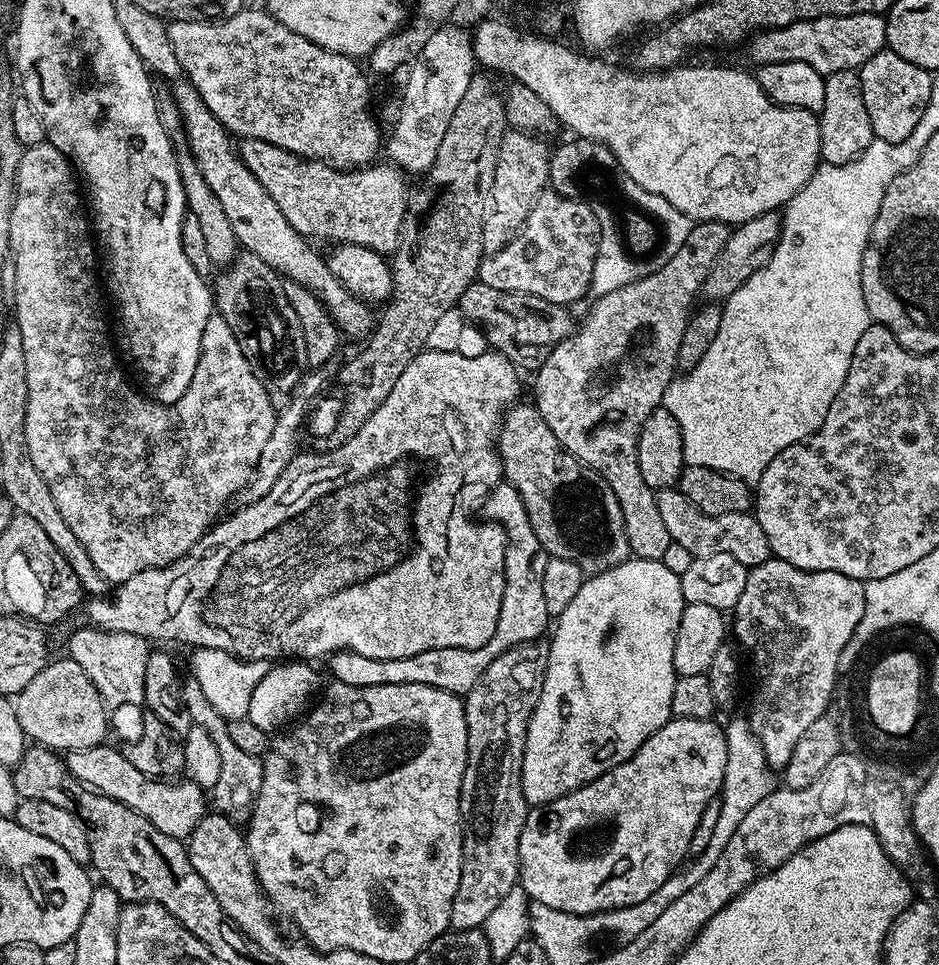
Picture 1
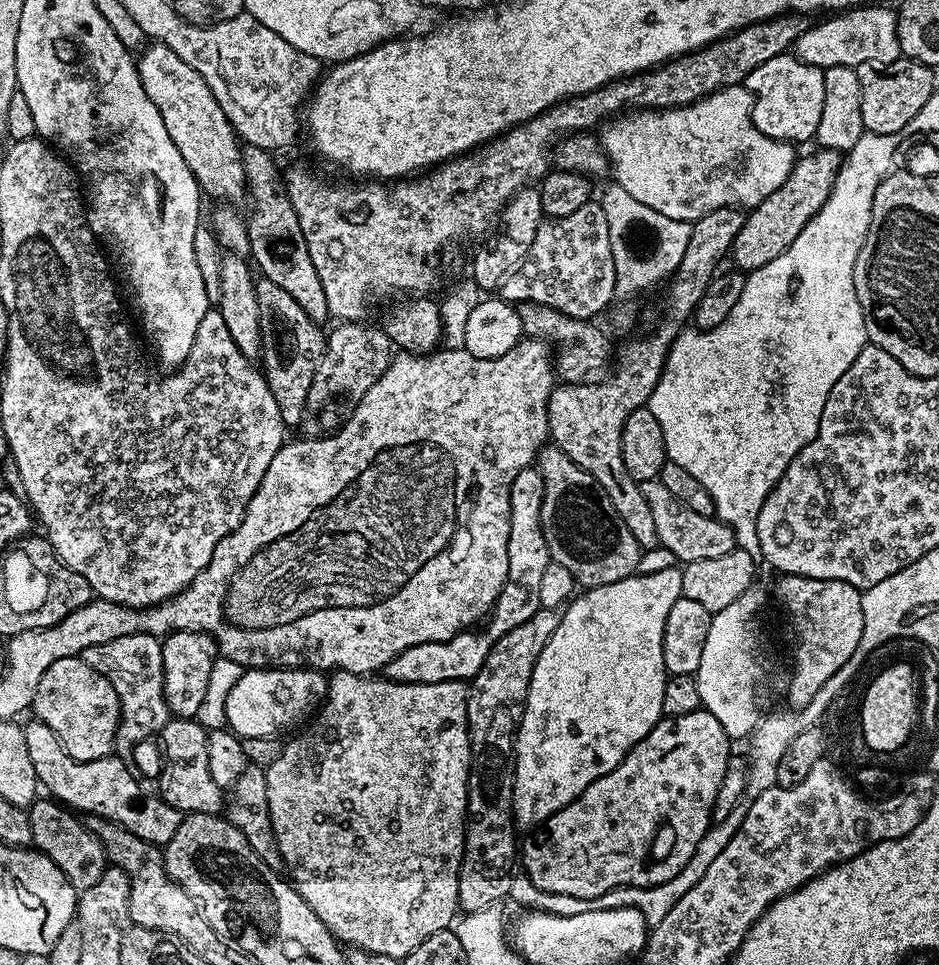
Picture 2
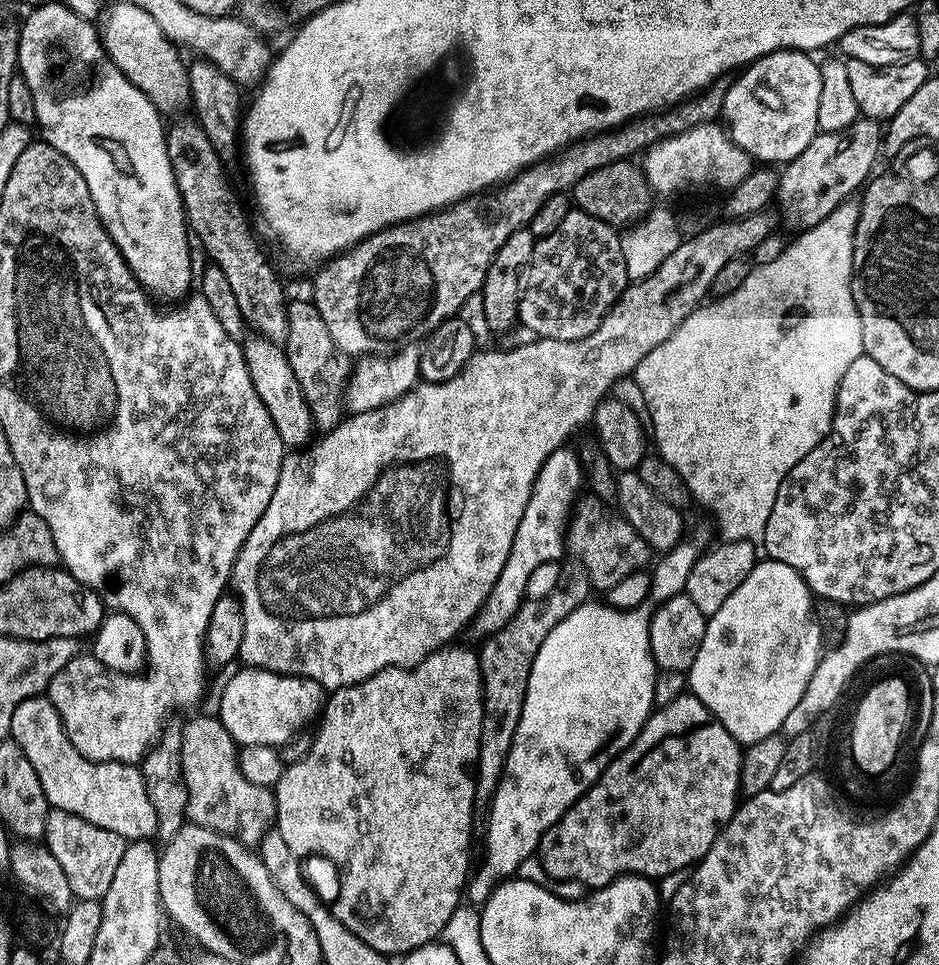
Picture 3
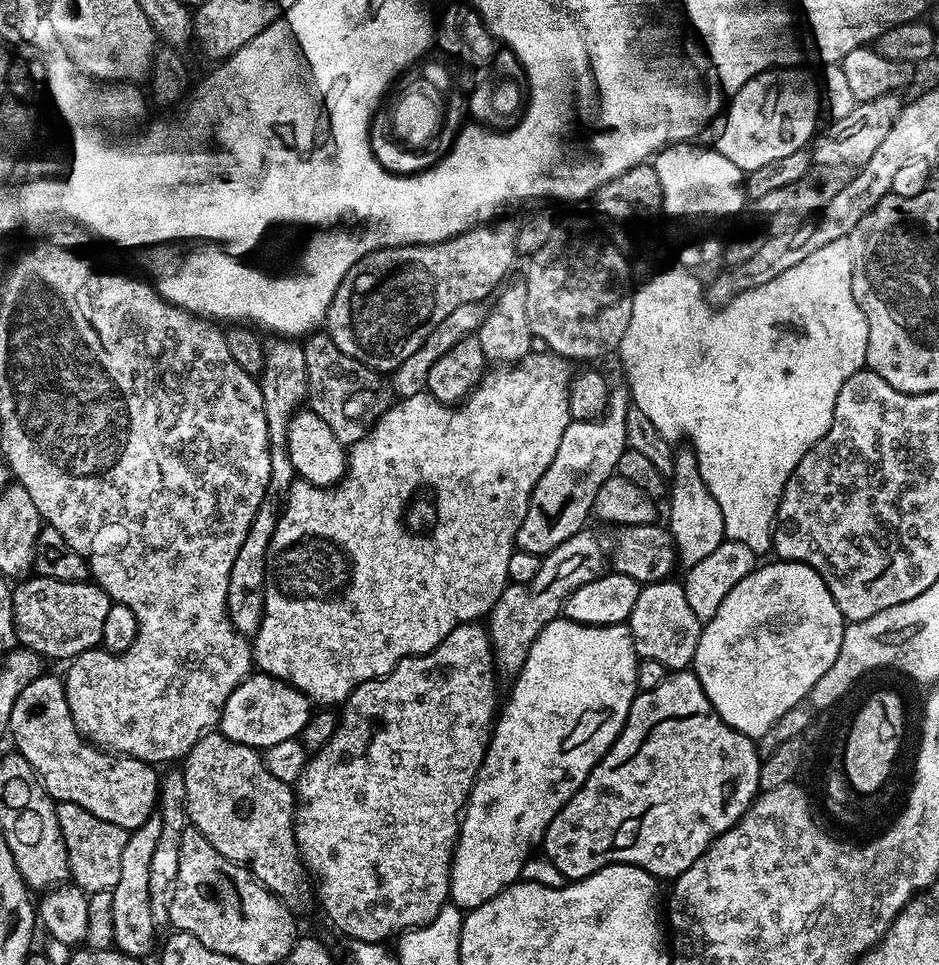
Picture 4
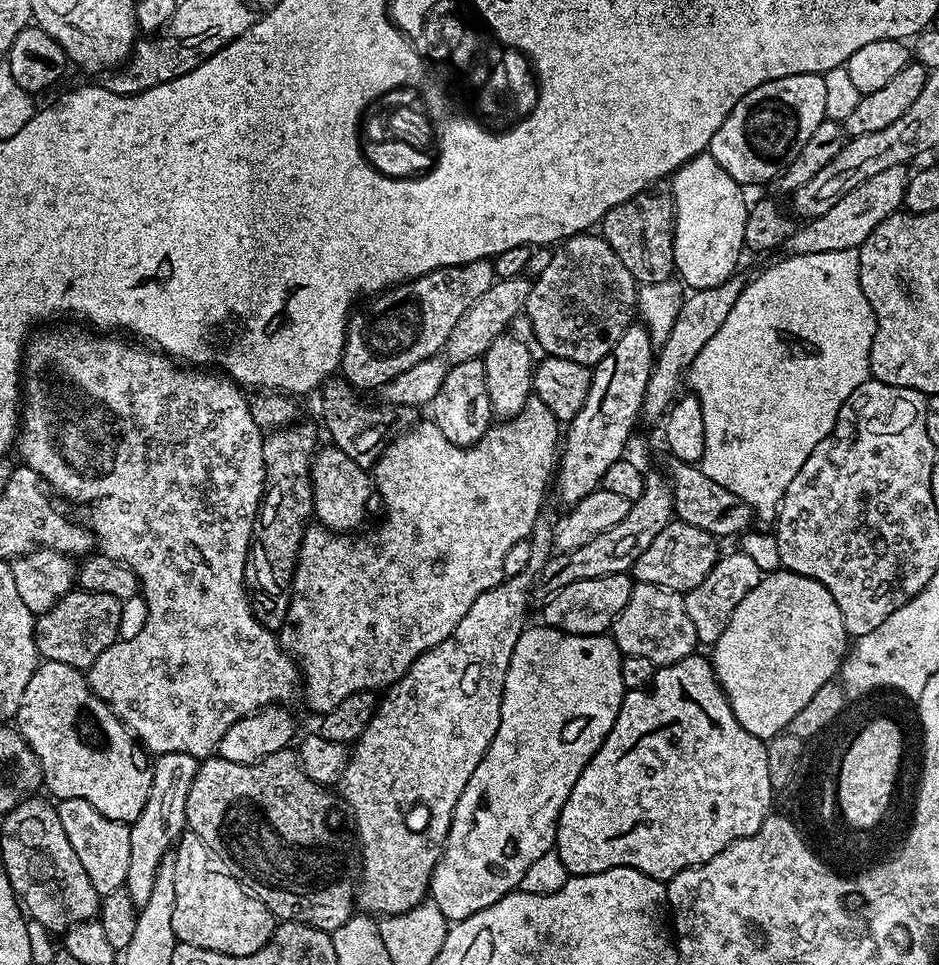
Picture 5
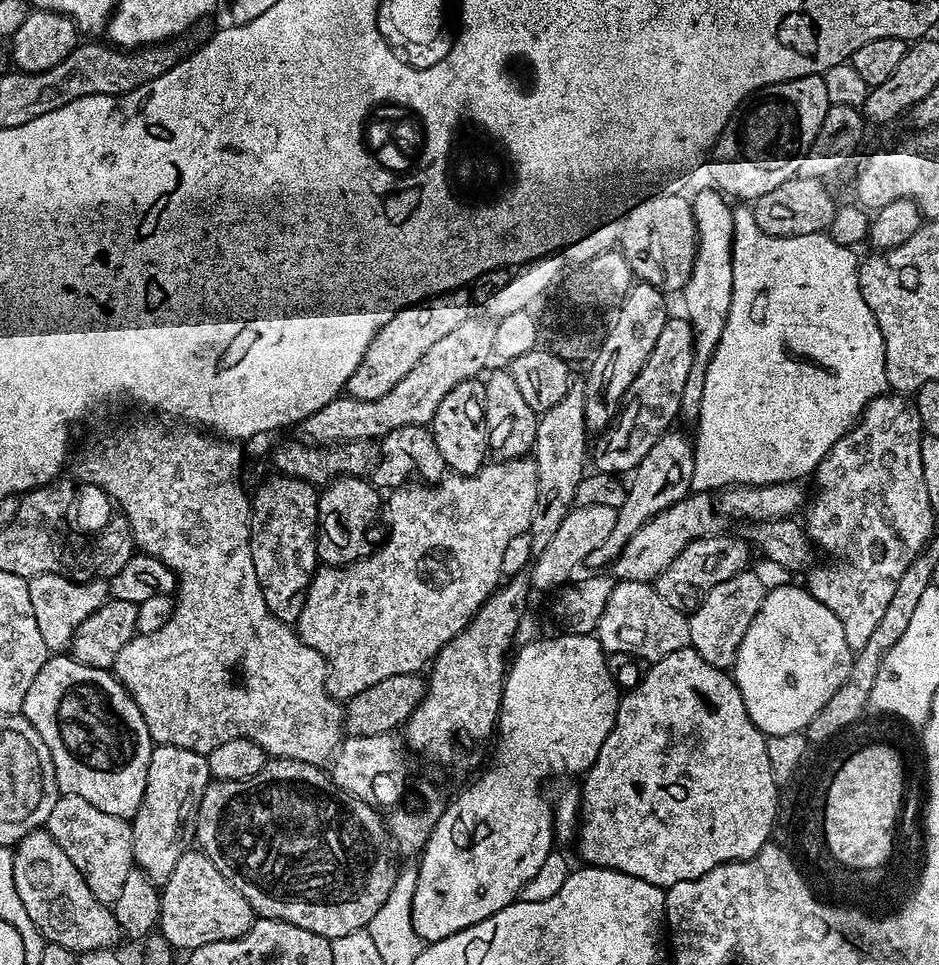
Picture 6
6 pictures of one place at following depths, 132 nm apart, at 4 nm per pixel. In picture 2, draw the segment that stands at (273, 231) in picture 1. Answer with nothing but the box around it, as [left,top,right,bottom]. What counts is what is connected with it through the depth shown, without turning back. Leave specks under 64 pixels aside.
[136,42,248,202]

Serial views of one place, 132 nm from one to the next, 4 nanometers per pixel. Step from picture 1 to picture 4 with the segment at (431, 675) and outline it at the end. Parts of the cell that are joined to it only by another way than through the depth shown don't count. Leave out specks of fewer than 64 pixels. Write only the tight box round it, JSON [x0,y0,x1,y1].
[516,387,630,558]

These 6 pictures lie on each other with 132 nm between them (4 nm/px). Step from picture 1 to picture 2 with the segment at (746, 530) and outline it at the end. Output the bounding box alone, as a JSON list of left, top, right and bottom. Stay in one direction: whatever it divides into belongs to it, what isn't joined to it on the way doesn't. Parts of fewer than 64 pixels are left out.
[639,479,737,564]

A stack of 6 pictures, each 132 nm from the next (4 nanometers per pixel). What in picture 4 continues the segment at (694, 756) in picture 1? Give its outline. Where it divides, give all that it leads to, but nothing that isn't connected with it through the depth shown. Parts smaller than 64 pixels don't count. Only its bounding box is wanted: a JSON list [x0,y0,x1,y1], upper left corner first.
[542,671,758,882]

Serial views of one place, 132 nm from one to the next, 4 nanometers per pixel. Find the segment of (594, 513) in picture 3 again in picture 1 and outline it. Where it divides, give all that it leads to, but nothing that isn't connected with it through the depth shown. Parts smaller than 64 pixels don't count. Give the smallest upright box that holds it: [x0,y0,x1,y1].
[498,402,629,574]

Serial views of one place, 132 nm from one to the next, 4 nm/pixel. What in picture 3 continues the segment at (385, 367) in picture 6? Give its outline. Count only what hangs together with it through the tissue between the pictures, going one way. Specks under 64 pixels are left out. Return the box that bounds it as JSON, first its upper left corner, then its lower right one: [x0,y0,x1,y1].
[310,79,728,358]

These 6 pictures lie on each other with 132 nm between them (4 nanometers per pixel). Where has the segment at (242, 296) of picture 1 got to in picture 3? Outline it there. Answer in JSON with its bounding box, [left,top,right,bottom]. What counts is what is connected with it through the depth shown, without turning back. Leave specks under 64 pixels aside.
[282,299,350,433]

